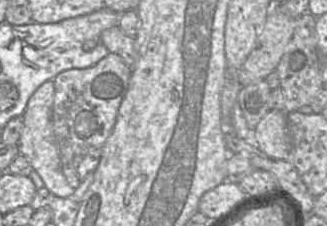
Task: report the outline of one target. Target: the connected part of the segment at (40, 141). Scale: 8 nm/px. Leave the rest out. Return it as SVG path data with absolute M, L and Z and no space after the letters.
M49 80L40 85L30 97L22 115L23 130L18 147L19 153L27 158L50 193L57 197L67 198L74 193L75 189L69 185L61 170L58 144L52 127L54 93L54 81Z

